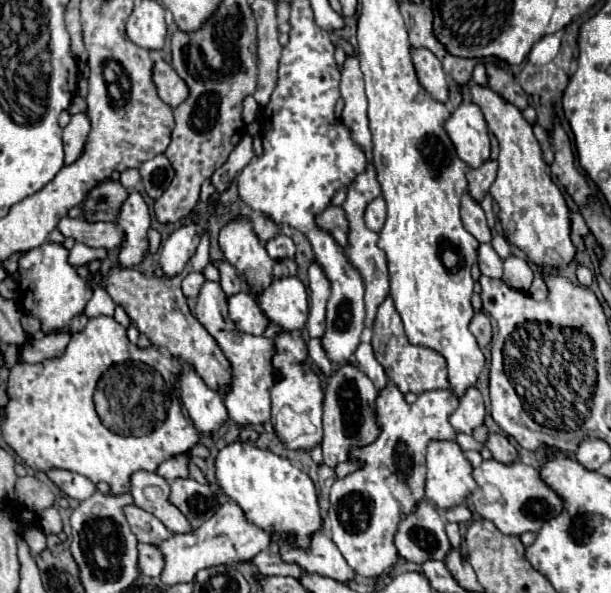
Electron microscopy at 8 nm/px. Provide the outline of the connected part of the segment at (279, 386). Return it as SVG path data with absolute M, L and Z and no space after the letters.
M282 333L280 337L274 339L276 341L276 357L272 359L276 369L280 369L280 381L272 387L272 407L276 407L276 415L286 407L290 405L292 409L296 409L298 413L306 413L310 423L314 425L316 429L316 435L309 435L307 437L300 435L296 437L292 443L286 443L288 449L306 449L306 447L312 447L312 445L317 445L322 440L322 416L323 416L323 401L324 393L322 393L322 381L318 375L314 375L310 371L310 367L302 367L300 363L306 361L306 343L298 337L298 339L292 339L290 333Z

